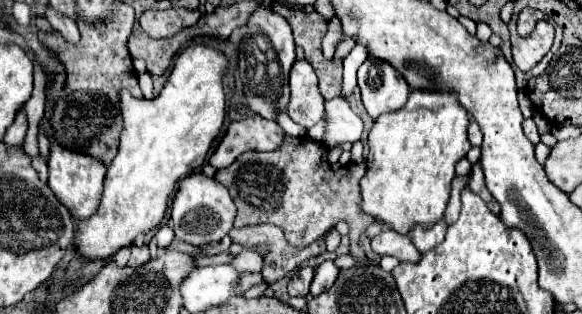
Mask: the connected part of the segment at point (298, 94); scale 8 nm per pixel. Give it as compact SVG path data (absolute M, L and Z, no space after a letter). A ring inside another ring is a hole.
M295 60L289 76L291 100L287 114L295 124L303 128L313 128L323 118L323 96L317 90L315 70L305 60Z

